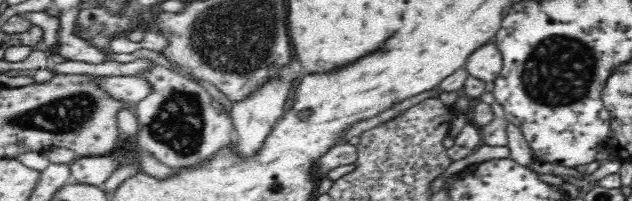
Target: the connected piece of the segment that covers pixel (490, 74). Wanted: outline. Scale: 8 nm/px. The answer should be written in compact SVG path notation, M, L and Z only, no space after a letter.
M492 40L476 49L468 57L466 68L469 75L478 77L485 82L495 81L504 66L503 56L497 43Z

